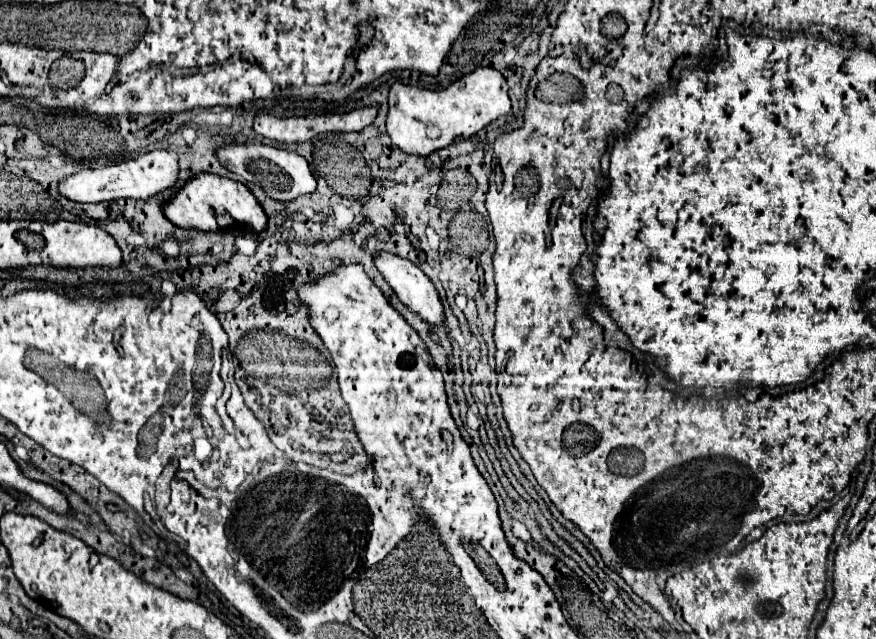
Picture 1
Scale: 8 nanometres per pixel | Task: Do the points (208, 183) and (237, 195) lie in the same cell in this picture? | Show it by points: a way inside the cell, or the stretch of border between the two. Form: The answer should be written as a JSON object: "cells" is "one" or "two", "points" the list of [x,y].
{"cells":"one","points":[[222,188]]}

